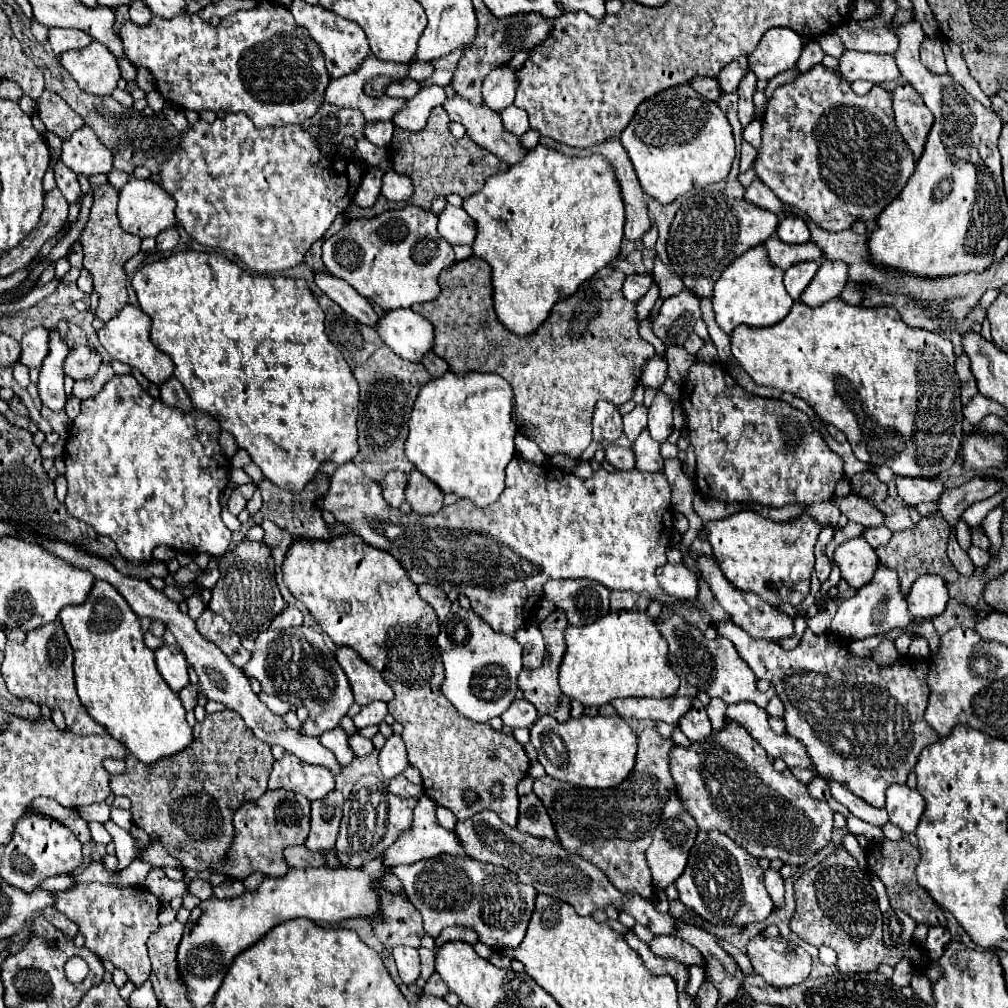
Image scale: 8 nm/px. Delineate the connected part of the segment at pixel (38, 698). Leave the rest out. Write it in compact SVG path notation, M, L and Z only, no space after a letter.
M60 619L28 631L28 637L24 643L6 643L4 649L4 663L2 663L2 675L6 679L6 685L12 695L18 699L30 699L38 705L48 705L50 709L58 707L64 717L68 729L72 729L78 735L104 735L104 729L98 725L92 725L92 719L88 717L86 709L82 707L72 671L72 647L68 643L66 631L60 623Z

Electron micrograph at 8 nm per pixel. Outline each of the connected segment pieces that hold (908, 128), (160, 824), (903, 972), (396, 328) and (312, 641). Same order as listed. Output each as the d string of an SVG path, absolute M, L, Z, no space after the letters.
M900 85L894 89L894 113L900 135L912 149L914 159L920 159L934 123L932 111L924 105L922 95L912 85Z
M226 709L222 713L206 715L202 723L196 723L194 743L176 757L166 757L164 761L156 761L156 765L140 765L136 757L128 755L126 773L112 777L112 793L124 795L132 801L134 823L150 837L158 837L158 843L162 843L164 849L176 857L184 869L202 871L212 863L220 863L226 855L234 837L232 815L246 801L256 801L264 795L272 761L274 757L270 747L254 737L236 711Z
M904 959L904 961L900 961L900 963L896 965L894 975L892 975L892 983L898 985L898 987L906 987L906 985L910 985L912 973L914 973L912 963L906 963L906 959Z
M412 309L388 311L380 317L380 339L402 359L418 363L434 347L434 325Z
M308 625L280 633L274 633L274 629L260 633L256 637L252 657L244 665L244 673L260 681L264 693L276 695L290 705L304 705L308 709L308 721L304 721L300 727L302 735L320 737L324 731L334 729L354 703L352 689L340 663L324 643L322 633Z

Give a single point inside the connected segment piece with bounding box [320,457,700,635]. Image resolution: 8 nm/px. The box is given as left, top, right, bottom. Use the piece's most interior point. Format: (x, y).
(615, 527)

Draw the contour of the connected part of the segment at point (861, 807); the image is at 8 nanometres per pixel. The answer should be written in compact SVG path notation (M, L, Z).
M830 781L830 791L832 791L832 797L836 801L840 801L842 805L846 805L850 809L850 813L856 815L858 819L862 819L870 825L876 825L876 827L884 827L888 823L888 815L886 815L884 807L876 809L876 807L868 805L866 801L860 801L860 797L856 797L854 793L850 793L840 783L834 783L834 781Z

